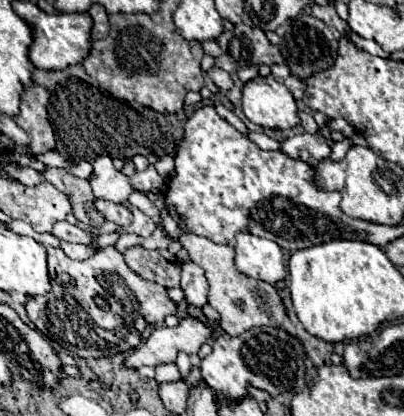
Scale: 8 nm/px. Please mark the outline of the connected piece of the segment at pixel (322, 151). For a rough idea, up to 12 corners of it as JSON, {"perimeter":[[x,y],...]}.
{"perimeter":[[295,135],[279,147],[287,157],[315,163],[329,157],[323,135]]}

